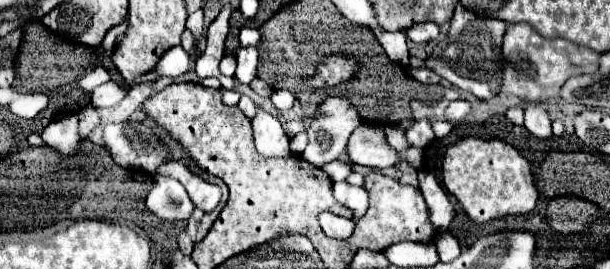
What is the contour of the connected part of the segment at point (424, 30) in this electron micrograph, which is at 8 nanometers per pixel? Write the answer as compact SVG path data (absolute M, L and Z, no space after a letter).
M422 22L422 24L414 24L412 28L404 30L406 36L416 42L416 44L424 44L424 42L430 42L430 40L436 40L438 34L440 34L440 26L434 24L434 22Z

